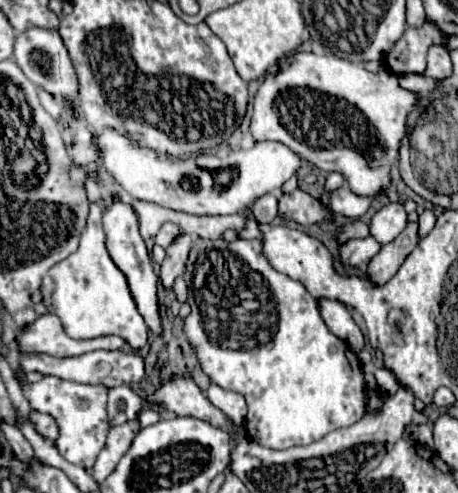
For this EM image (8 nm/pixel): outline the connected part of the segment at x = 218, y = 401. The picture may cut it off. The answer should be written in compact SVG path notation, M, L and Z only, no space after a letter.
M210 384L210 388L206 390L206 396L208 400L220 408L234 424L242 424L244 422L244 416L246 416L246 402L244 402L244 396L236 394L236 392L230 392L230 390L224 390L220 388L218 384Z

